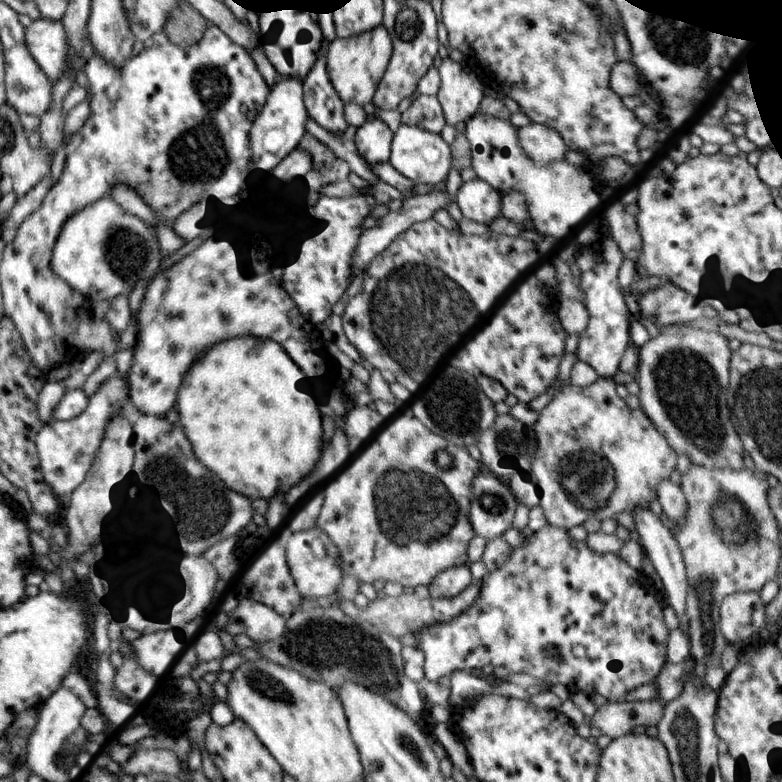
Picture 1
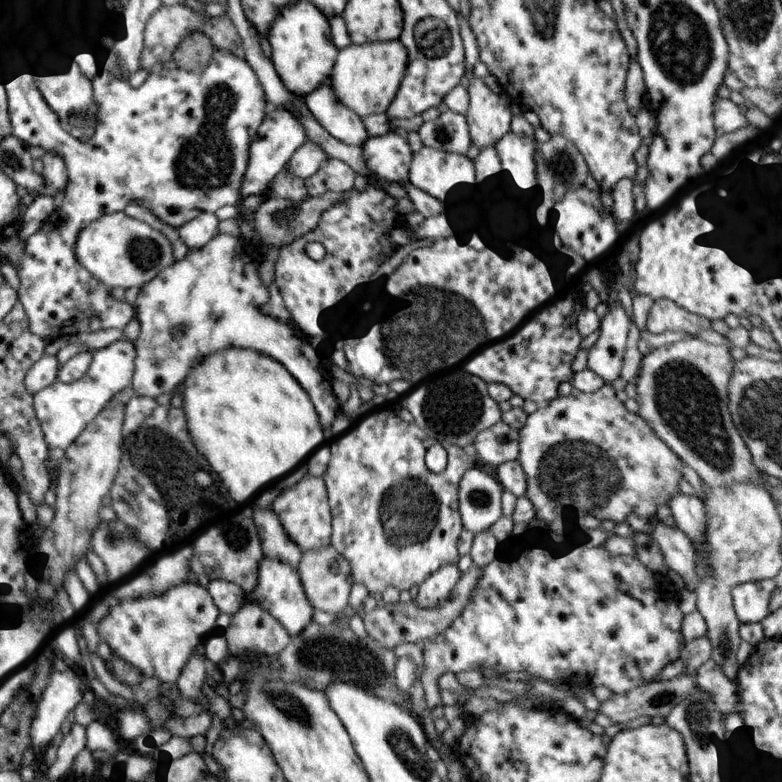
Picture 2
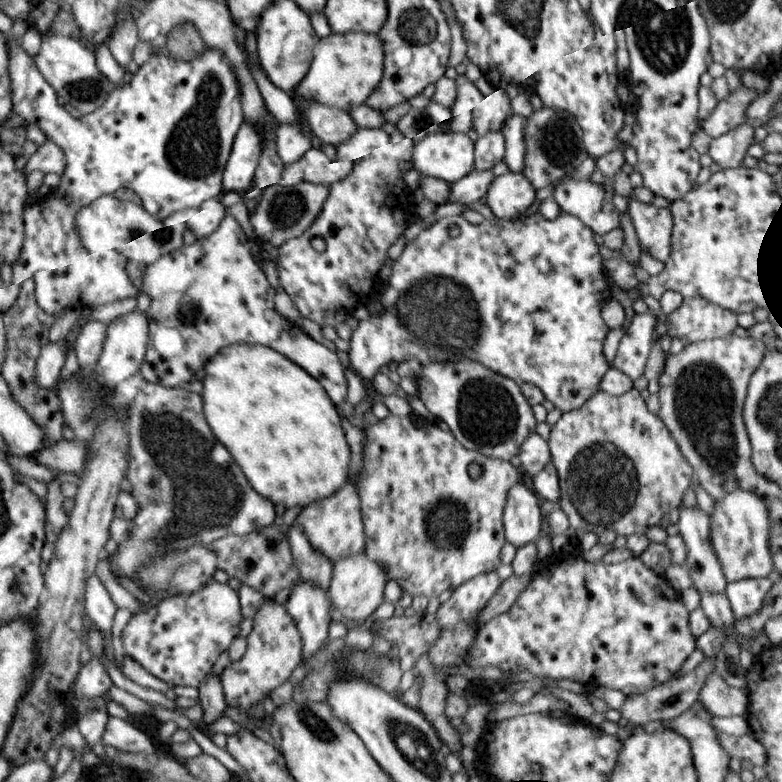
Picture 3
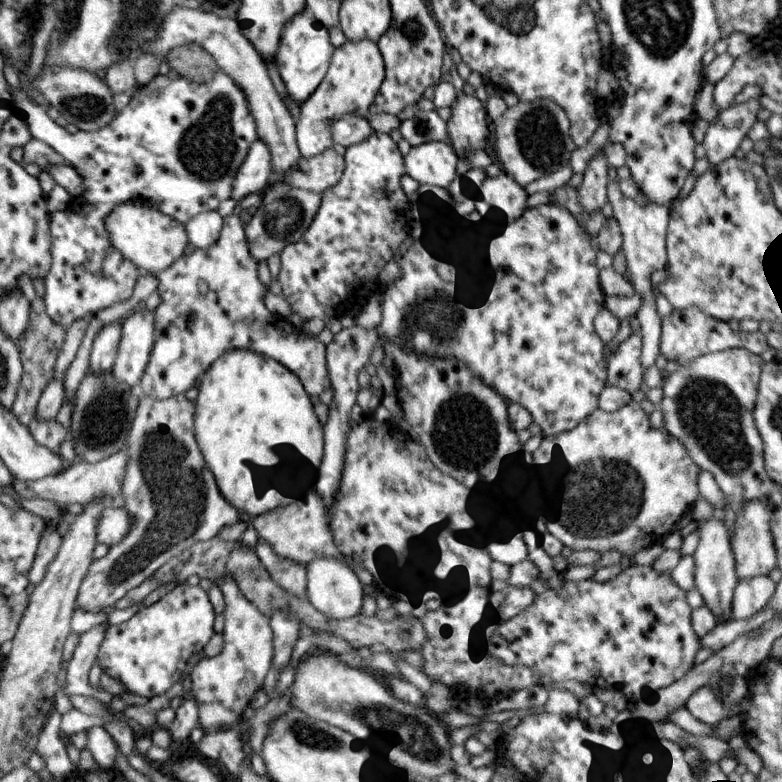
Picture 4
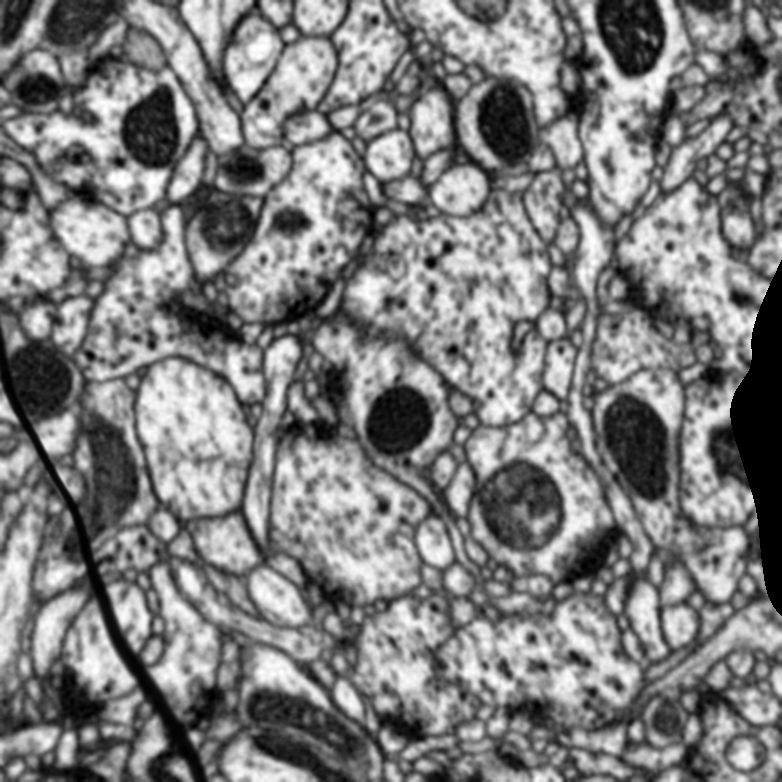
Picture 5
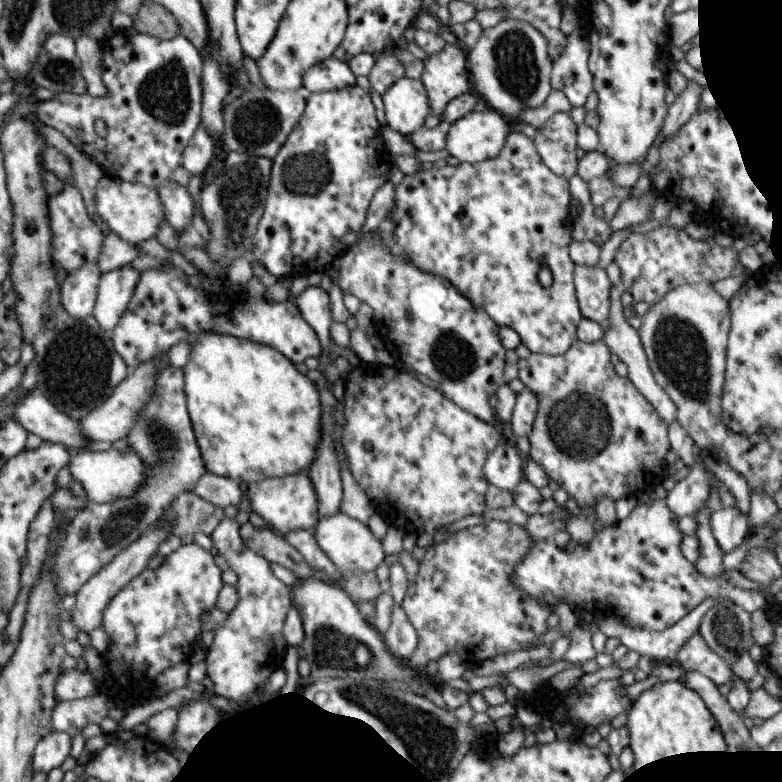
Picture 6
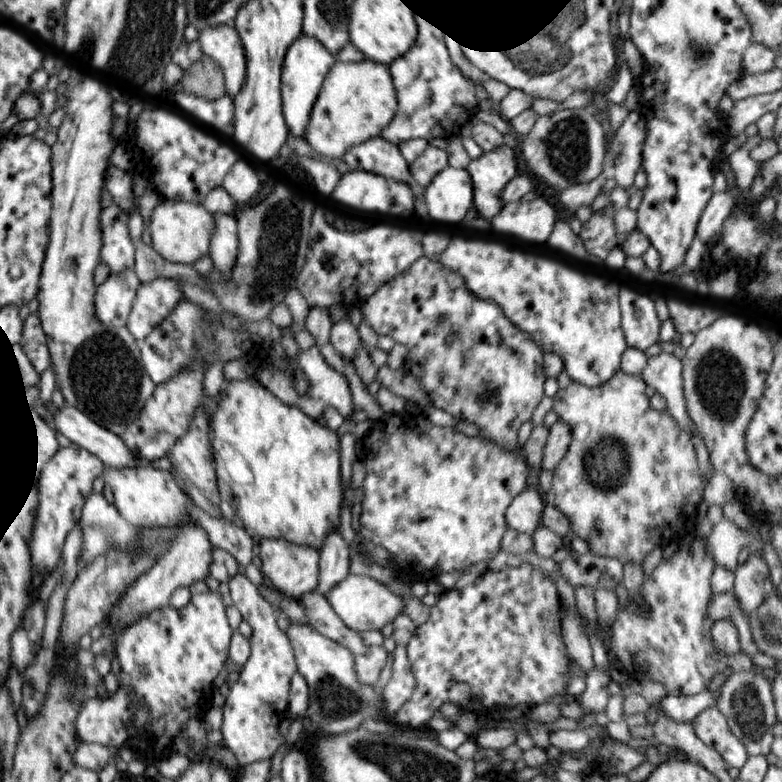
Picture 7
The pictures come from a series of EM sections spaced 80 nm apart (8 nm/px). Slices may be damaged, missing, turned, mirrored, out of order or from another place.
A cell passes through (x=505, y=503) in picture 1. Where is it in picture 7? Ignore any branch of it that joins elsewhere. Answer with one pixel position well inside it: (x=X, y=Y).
(x=525, y=513)

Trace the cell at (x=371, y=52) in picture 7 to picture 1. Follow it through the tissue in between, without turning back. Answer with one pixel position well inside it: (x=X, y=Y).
(x=357, y=5)

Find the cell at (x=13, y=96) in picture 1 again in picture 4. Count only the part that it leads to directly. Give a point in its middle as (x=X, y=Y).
(x=175, y=149)

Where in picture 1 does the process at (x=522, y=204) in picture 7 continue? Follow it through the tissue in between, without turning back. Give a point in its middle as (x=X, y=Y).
(x=478, y=201)

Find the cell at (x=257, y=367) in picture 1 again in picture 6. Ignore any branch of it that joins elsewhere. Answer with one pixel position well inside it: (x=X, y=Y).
(x=255, y=418)

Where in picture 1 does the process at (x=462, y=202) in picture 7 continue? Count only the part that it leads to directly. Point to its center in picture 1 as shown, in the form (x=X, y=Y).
(x=421, y=157)

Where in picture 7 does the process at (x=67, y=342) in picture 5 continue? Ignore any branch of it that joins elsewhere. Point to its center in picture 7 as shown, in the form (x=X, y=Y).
(x=154, y=301)

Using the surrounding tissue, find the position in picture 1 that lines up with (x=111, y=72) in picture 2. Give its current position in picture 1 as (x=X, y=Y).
(x=111, y=43)

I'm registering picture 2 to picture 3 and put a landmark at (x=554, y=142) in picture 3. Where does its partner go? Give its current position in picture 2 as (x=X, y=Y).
(x=559, y=166)

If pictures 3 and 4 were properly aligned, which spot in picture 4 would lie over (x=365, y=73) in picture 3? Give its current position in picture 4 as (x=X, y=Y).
(x=369, y=76)

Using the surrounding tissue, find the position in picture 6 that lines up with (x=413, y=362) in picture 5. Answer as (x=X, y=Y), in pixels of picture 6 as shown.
(x=443, y=300)

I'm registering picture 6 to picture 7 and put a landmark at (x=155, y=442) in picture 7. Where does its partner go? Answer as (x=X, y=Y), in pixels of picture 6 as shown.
(x=131, y=421)

